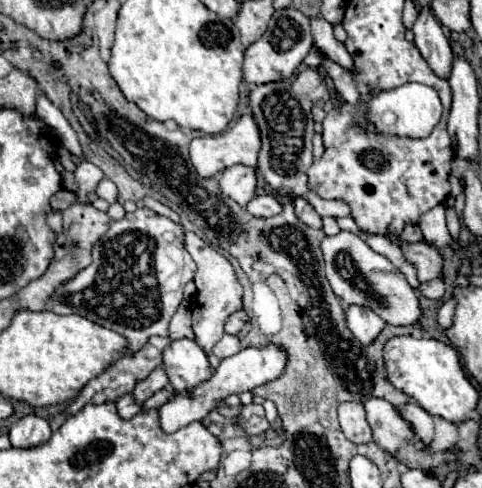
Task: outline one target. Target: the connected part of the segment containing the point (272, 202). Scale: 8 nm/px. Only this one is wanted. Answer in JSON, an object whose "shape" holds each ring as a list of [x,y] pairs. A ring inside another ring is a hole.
{"shape":[[[273,195],[253,197],[245,207],[253,217],[273,217],[281,211],[281,203]]]}

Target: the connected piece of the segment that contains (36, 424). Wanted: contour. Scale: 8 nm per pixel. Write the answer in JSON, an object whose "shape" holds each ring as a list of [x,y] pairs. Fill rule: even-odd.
{"shape":[[[23,417],[19,419],[11,431],[9,431],[9,439],[13,443],[13,447],[19,449],[31,449],[31,447],[39,447],[43,443],[47,443],[51,439],[51,427],[45,419],[41,417]]]}

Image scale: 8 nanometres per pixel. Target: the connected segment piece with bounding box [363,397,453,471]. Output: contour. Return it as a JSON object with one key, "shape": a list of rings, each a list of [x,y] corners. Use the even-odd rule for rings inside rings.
{"shape":[[[369,397],[369,399],[363,403],[363,407],[365,407],[365,411],[367,411],[367,423],[371,425],[371,431],[373,431],[373,441],[375,441],[379,447],[395,453],[397,459],[407,461],[407,467],[411,467],[411,469],[413,469],[413,467],[415,467],[415,469],[427,469],[427,471],[429,471],[431,467],[435,467],[435,465],[439,465],[439,463],[443,463],[443,461],[447,461],[447,459],[453,459],[453,455],[447,453],[447,451],[431,453],[427,447],[423,447],[423,443],[419,443],[419,439],[415,439],[415,433],[407,427],[407,421],[403,421],[401,415],[397,413],[397,409],[395,409],[391,403],[387,403],[385,399]]]}

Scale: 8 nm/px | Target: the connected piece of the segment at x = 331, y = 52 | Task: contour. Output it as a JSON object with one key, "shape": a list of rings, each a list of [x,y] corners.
{"shape":[[[311,17],[311,33],[313,33],[313,45],[325,53],[329,59],[335,59],[339,65],[351,69],[351,55],[345,51],[345,45],[339,43],[333,35],[333,23],[319,19],[319,17]]]}

